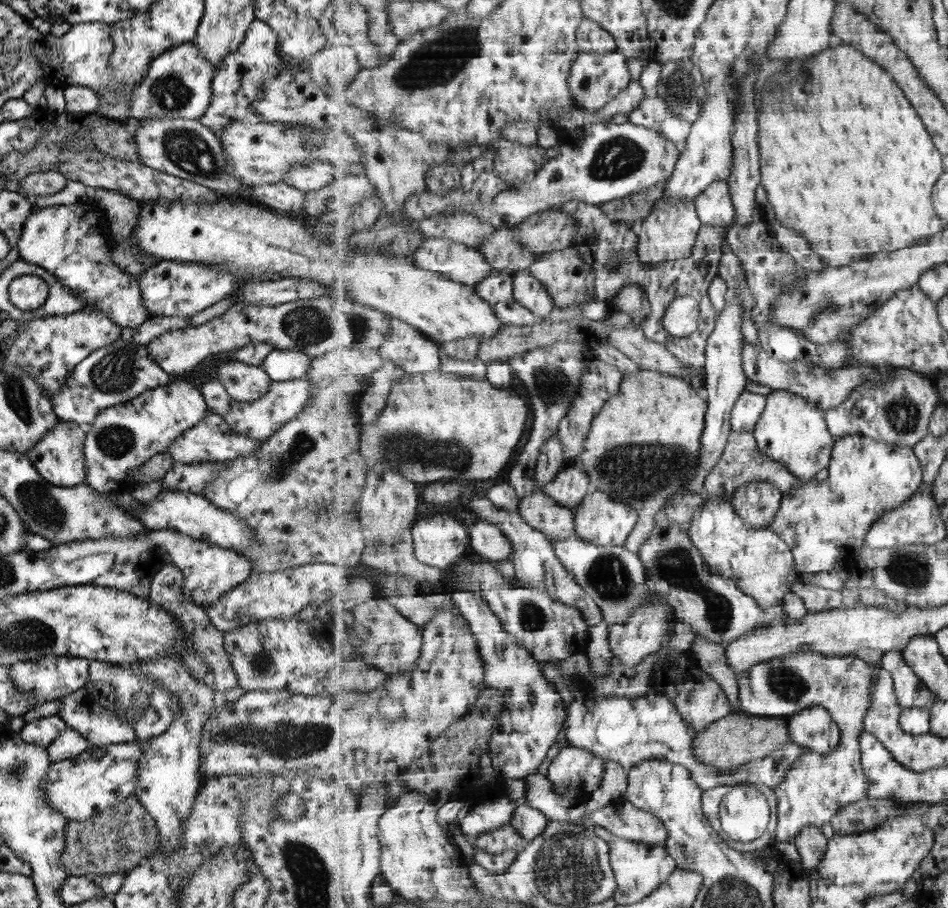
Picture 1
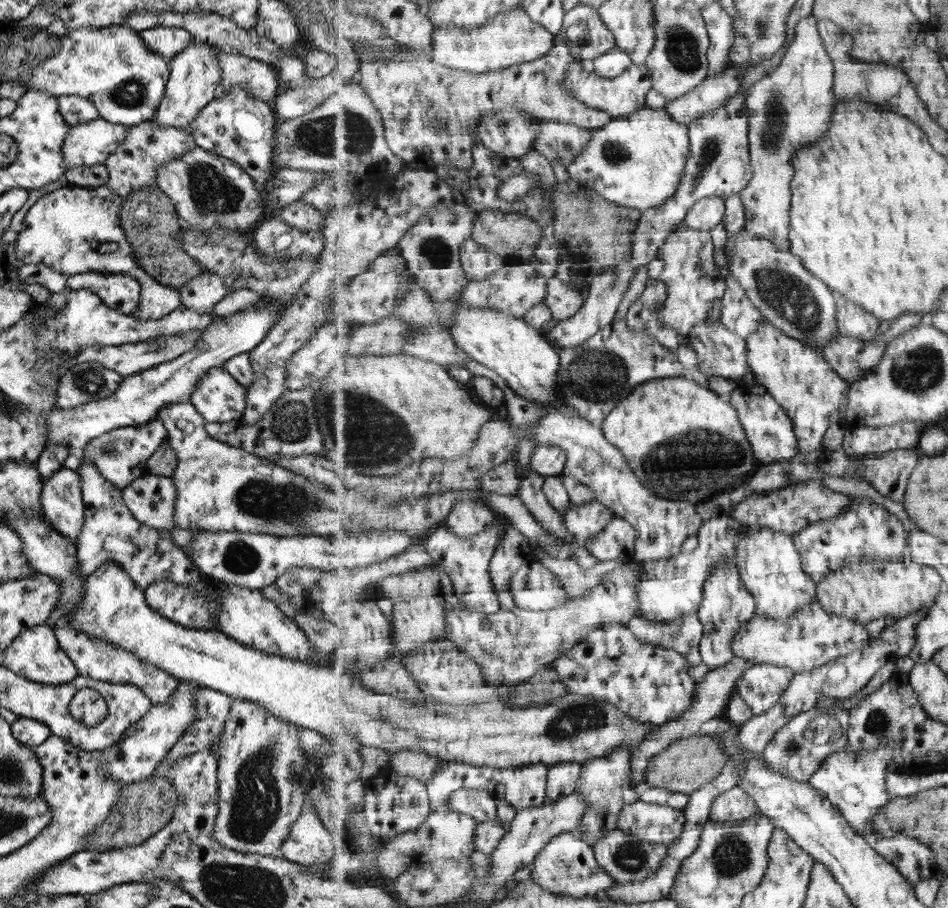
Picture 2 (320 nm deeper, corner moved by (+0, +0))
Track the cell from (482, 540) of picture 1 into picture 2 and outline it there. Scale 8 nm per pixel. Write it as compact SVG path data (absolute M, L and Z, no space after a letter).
M461 499L450 508L445 525L460 537L474 537L492 527L496 512L475 499Z

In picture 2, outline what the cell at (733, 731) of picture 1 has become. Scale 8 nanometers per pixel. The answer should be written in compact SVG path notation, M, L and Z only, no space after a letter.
M707 734L687 736L671 743L663 752L651 758L644 774L645 786L692 795L704 784L717 778L727 765L728 756L724 753L722 744L718 742L716 736Z

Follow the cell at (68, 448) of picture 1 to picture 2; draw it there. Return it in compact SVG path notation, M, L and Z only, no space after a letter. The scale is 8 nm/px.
M59 467L41 484L42 517L59 534L75 542L84 519L81 481L75 470Z

